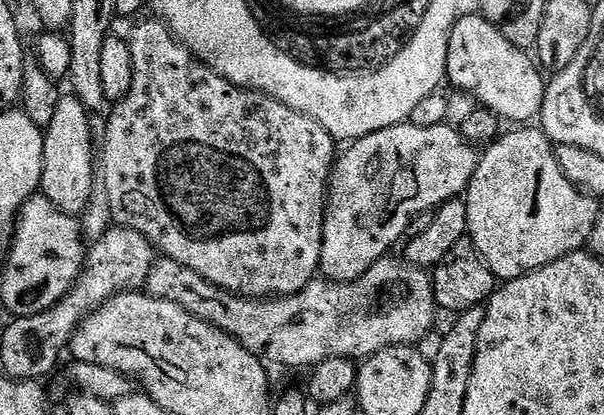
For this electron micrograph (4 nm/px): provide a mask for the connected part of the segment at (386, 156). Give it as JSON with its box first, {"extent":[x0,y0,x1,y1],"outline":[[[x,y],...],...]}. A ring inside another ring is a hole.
{"extent":[319,122,481,284],"outline":[[[410,122],[398,124],[354,141],[348,148],[351,149],[344,156],[342,153],[331,169],[327,211],[323,218],[323,249],[319,259],[319,272],[338,284],[349,284],[361,278],[377,261],[384,259],[390,253],[387,251],[408,235],[411,223],[422,212],[430,212],[448,200],[462,197],[481,157],[478,151],[475,153],[476,145],[458,127],[448,123],[424,128]]]}

